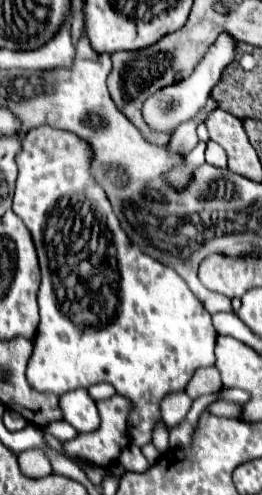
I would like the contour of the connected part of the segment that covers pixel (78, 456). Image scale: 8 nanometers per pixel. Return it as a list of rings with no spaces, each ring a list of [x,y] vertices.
[[[112,395],[110,399],[104,401],[96,401],[98,413],[100,413],[100,427],[90,431],[90,433],[78,433],[74,439],[64,441],[62,449],[64,453],[78,461],[78,463],[94,463],[98,467],[108,467],[110,463],[116,463],[120,451],[124,451],[130,445],[130,437],[128,437],[128,417],[132,411],[132,403],[128,397],[122,395]]]

